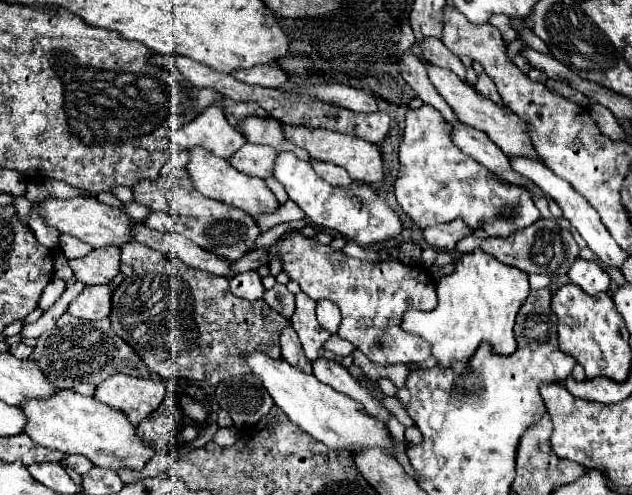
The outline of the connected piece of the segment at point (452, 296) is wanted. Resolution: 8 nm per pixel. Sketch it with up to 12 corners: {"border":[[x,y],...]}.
{"border":[[478,249],[436,281],[438,307],[406,311],[438,365],[484,339],[516,351],[528,273]]}

